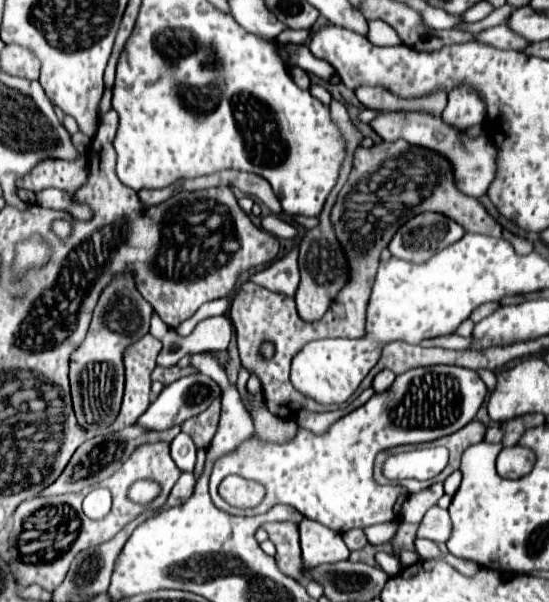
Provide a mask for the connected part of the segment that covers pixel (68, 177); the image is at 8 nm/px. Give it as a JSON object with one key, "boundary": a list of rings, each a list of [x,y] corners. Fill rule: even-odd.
{"boundary":[[[79,157],[75,161],[47,159],[41,161],[27,177],[17,181],[19,189],[41,191],[47,187],[57,187],[65,191],[77,191],[87,179],[87,159]]]}

